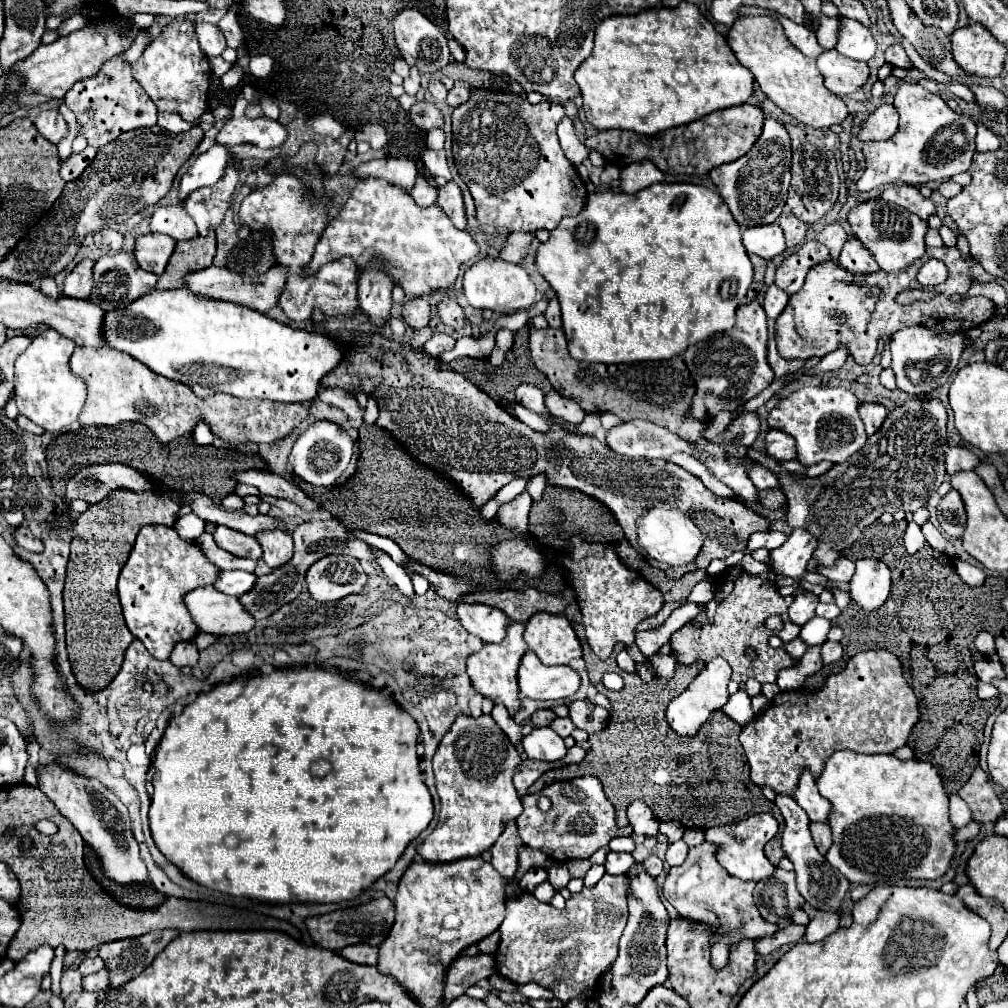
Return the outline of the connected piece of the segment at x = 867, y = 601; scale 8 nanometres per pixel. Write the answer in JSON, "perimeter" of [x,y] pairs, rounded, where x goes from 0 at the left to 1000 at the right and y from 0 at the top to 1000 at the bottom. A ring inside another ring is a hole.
{"perimeter":[[[854,554],[848,560],[850,565],[844,573],[844,595],[856,605],[868,605],[882,591],[884,567],[874,556]]]}

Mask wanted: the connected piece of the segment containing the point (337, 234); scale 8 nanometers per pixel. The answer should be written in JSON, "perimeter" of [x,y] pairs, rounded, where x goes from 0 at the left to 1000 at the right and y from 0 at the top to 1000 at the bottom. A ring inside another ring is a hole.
{"perimeter":[[[362,177],[354,181],[338,210],[324,222],[320,234],[313,244],[311,258],[305,262],[301,272],[311,274],[318,264],[322,264],[324,260],[336,258],[340,254],[350,256],[356,268],[360,268],[364,262],[372,258],[378,258],[384,272],[390,276],[392,282],[396,282],[402,288],[404,294],[420,294],[430,290],[443,290],[451,282],[451,276],[457,264],[475,254],[475,242],[469,238],[465,230],[451,226],[445,214],[436,204],[430,202],[430,204],[418,206],[412,202],[412,198],[404,188],[390,185],[378,177]]]}

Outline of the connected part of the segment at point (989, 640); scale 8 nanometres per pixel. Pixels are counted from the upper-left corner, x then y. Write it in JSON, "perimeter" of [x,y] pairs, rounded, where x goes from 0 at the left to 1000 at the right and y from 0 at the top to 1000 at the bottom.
{"perimeter":[[[973,627],[973,629],[969,631],[969,635],[967,635],[967,641],[969,641],[971,647],[983,651],[983,649],[987,647],[987,633],[985,633],[981,627]]]}

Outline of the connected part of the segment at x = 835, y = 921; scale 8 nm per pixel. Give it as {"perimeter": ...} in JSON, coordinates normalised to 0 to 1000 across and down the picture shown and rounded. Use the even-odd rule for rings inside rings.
{"perimeter":[[[813,903],[811,909],[801,917],[799,933],[801,935],[813,935],[813,933],[820,931],[822,927],[826,927],[830,921],[832,921],[832,907],[830,905]]]}

